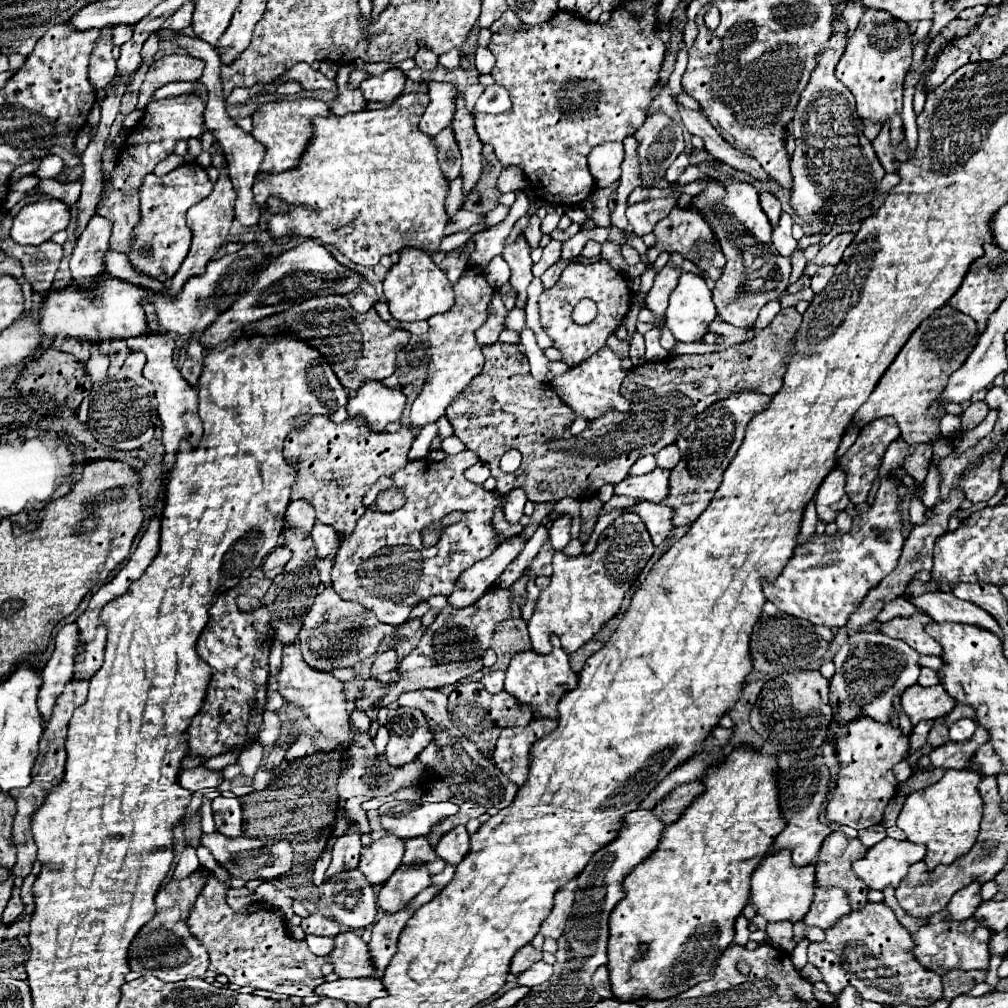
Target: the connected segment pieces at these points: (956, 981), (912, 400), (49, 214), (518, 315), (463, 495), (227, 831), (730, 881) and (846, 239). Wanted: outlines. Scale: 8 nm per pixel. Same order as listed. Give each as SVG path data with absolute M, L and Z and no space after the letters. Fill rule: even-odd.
M952 970L946 972L944 980L944 1000L952 1000L954 996L960 996L964 992L970 992L978 982L986 980L988 970L984 972L964 972L964 970Z
M942 306L932 312L932 316L922 320L922 324L912 332L908 342L902 346L902 352L894 358L894 364L888 366L888 370L876 384L868 402L864 402L854 414L850 426L862 428L876 418L894 416L902 430L902 438L908 444L932 442L940 434L940 426L936 420L928 418L926 410L930 402L934 402L944 390L950 374L956 372L970 356L972 348L976 346L976 340L978 330L976 322L970 320L970 316L960 314L950 306Z
M42 198L26 204L14 218L10 236L18 244L38 246L50 240L56 232L66 230L70 222L70 206L56 198Z
M514 310L514 312L508 312L508 316L506 316L506 320L504 320L504 328L506 330L514 330L514 332L522 332L524 330L524 326L526 326L526 322L524 322L524 312L520 312L520 310Z
M472 450L446 456L440 462L408 462L392 476L382 476L368 490L364 496L366 512L356 522L354 532L342 540L332 566L332 584L342 600L364 604L364 608L372 610L380 622L402 624L410 610L430 596L450 596L460 574L498 546L500 536L492 518L494 510L504 506L506 496L496 490L484 490L480 484L464 478L464 470L474 462L478 462L478 456ZM388 488L398 488L404 494L406 504L394 512L372 508L378 496ZM454 510L462 510L464 520L442 528L440 540L432 548L424 548L422 530L428 524L438 524Z
M218 796L212 800L216 830L228 838L242 834L242 804L238 798Z
M742 744L718 764L712 764L700 782L704 784L704 792L684 808L676 822L662 830L656 852L624 878L626 898L612 910L608 940L608 972L618 1000L672 998L712 978L720 954L734 940L734 920L748 902L752 872L760 866L776 836L786 828L780 812L780 794L776 792L776 776L772 776L772 754Z
M854 232L836 234L836 236L832 238L832 242L830 242L828 246L820 248L820 252L816 254L816 258L814 258L810 264L806 264L804 272L806 272L808 276L812 276L812 274L814 274L820 266L824 266L824 264L838 264L840 258L842 258L842 252L844 252L846 246L852 242L852 238L854 238Z

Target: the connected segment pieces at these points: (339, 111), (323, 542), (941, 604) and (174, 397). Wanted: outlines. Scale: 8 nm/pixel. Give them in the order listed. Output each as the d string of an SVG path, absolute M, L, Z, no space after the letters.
M354 62L350 64L342 64L340 70L338 70L338 88L340 88L340 94L338 98L330 104L330 110L336 114L336 116L344 116L344 114L350 114L350 112L360 112L360 110L366 110L366 100L362 98L362 94L356 90L356 88L348 88L348 74L354 70Z
M320 522L314 524L310 538L314 542L318 558L328 558L330 554L336 552L336 548L340 544L340 538L336 538L336 532L332 528L328 528L326 524L320 524Z
M912 580L906 588L910 594L910 602L918 606L922 612L926 612L936 622L960 622L960 624L976 624L978 628L994 632L1002 640L1002 628L996 622L996 618L988 612L984 612L980 606L960 600L954 594L932 590L928 592L928 586L924 582Z
M142 336L142 338L128 338L126 340L128 348L132 352L144 352L148 362L144 366L144 376L154 384L156 388L156 398L158 398L158 416L162 420L162 428L164 428L164 436L162 442L166 446L164 452L164 476L170 472L172 464L174 464L174 454L178 452L178 442L182 438L188 438L188 442L192 446L196 446L200 442L202 436L202 424L200 418L196 416L196 388L190 386L182 374L178 372L178 368L172 364L172 352L174 352L174 340L168 336Z

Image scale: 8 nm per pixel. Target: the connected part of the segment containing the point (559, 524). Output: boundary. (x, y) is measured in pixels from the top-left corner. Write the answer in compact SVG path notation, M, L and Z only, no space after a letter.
M564 514L560 518L556 518L552 522L552 528L550 528L550 542L552 542L552 548L554 550L564 550L570 542L570 516Z

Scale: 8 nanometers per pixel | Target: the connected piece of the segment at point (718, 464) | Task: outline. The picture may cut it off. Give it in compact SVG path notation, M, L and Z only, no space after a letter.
M744 392L744 394L734 394L730 398L714 402L708 410L698 414L678 436L676 444L680 446L682 458L672 468L670 474L670 492L668 498L664 500L666 506L674 508L674 526L682 524L692 524L708 506L712 500L716 488L722 482L722 472L738 452L742 440L744 440L744 430L750 418L764 410L770 402L770 396L766 394L756 394L756 392Z

